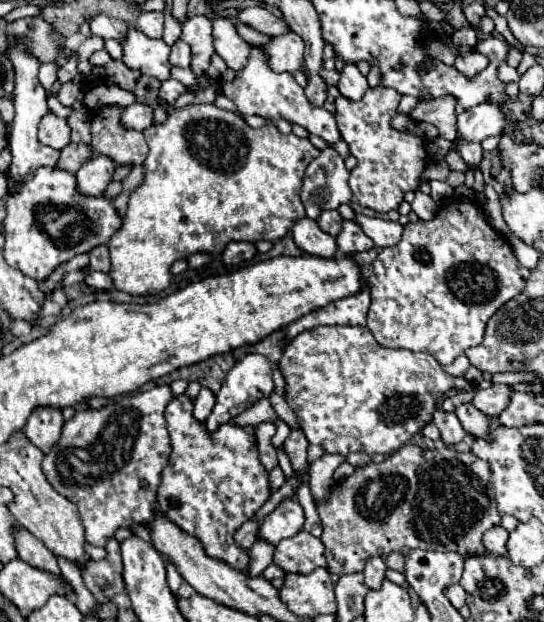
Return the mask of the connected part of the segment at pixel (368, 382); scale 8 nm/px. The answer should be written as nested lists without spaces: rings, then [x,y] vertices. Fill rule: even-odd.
[[[325,325],[299,333],[283,351],[279,363],[285,379],[285,401],[295,411],[299,427],[307,441],[321,445],[327,453],[351,453],[361,451],[367,455],[383,453],[391,455],[403,447],[415,431],[419,431],[435,411],[435,399],[451,387],[463,391],[471,389],[471,383],[463,377],[447,375],[441,365],[429,353],[415,353],[409,349],[387,349],[379,345],[367,327]]]

